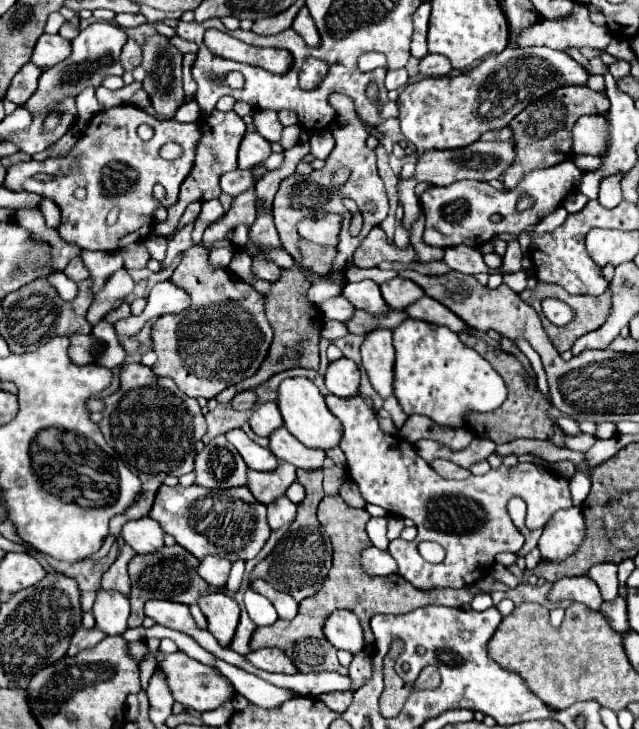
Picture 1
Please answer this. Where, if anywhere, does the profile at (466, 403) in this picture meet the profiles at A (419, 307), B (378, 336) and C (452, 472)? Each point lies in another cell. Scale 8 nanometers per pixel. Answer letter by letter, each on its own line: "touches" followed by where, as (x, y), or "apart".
A: touches (434, 324)
B: touches (393, 362)
C: apart

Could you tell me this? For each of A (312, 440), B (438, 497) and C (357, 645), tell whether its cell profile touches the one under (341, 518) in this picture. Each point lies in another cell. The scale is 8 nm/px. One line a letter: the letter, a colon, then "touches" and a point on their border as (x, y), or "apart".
A: apart
B: touches (432, 589)
C: touches (357, 618)

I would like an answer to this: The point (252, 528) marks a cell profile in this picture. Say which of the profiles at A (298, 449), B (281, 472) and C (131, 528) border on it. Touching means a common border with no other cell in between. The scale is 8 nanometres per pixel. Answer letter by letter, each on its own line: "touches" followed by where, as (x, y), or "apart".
A: apart
B: touches (254, 496)
C: touches (158, 522)

